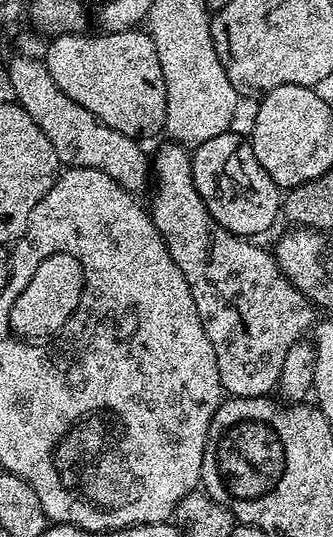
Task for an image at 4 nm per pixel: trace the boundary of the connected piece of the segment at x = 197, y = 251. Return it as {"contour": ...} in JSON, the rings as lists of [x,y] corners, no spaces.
{"contour":[[[167,142],[167,145],[165,145],[156,156],[154,153],[153,192],[154,188],[155,197],[152,198],[151,204],[149,203],[151,220],[157,226],[161,238],[165,242],[165,246],[173,258],[173,262],[177,262],[177,270],[181,270],[181,274],[185,278],[185,282],[193,294],[193,302],[197,306],[197,314],[201,318],[205,334],[213,346],[213,354],[217,354],[217,370],[219,371],[219,377],[223,383],[224,393],[226,393],[228,397],[268,395],[268,393],[276,387],[277,369],[280,362],[285,358],[287,348],[293,346],[308,335],[307,331],[310,330],[311,323],[315,320],[316,309],[313,307],[311,301],[301,294],[301,290],[297,290],[297,286],[293,286],[293,282],[289,282],[289,278],[285,278],[285,274],[279,268],[279,264],[275,260],[274,255],[272,255],[268,249],[266,252],[265,249],[258,248],[258,246],[255,245],[258,243],[252,242],[250,239],[241,236],[234,236],[232,232],[226,232],[224,228],[218,226],[212,227],[212,232],[203,232],[203,220],[206,221],[208,219],[207,209],[203,207],[201,194],[197,194],[197,186],[193,182],[193,174],[191,173],[191,152],[188,151],[184,145],[178,142]]]}

